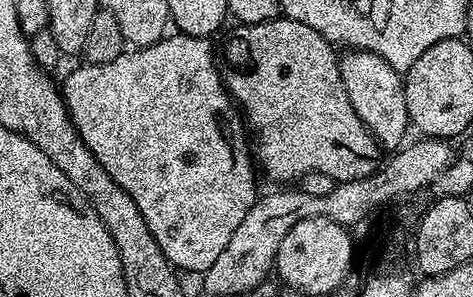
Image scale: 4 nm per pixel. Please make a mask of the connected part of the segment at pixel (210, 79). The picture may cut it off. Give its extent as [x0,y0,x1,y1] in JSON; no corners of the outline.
[62,32,258,272]

